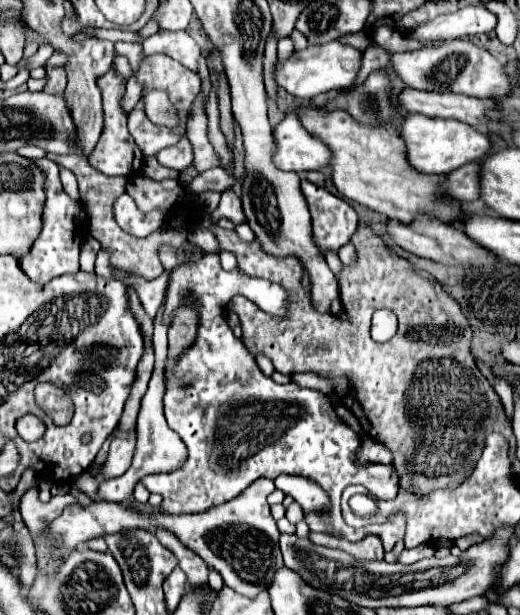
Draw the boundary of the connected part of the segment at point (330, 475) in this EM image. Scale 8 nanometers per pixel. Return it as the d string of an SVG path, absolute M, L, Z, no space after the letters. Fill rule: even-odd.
M205 256L203 260L193 262L193 264L184 263L172 273L169 294L167 294L167 302L165 302L165 312L163 312L163 324L171 326L175 310L179 310L187 300L193 300L195 310L199 314L199 330L197 330L195 342L181 354L181 358L165 360L165 396L163 396L165 418L167 418L167 424L171 426L171 430L175 430L179 434L179 438L185 442L189 456L179 470L173 470L167 474L149 474L141 480L149 492L163 496L159 510L165 510L165 514L199 514L199 512L209 510L211 506L223 504L223 502L239 496L251 482L255 482L261 476L277 478L279 474L293 474L293 476L305 476L305 478L317 482L329 496L327 520L305 520L313 532L331 530L333 534L337 534L349 542L357 542L369 534L375 534L385 542L385 552L389 552L395 546L395 542L403 540L403 534L405 534L405 548L415 548L425 542L441 540L441 526L445 526L445 498L441 498L441 490L435 490L429 496L415 496L409 492L399 492L399 496L397 496L397 474L395 474L393 466L383 466L383 464L357 466L355 464L355 450L361 444L361 438L335 416L335 410L325 394L299 388L293 382L289 382L285 386L275 384L271 378L267 378L261 372L255 358L249 356L249 352L245 350L245 344L233 336L233 330L229 328L229 324L225 320L225 306L231 302L233 296L238 294L255 302L267 314L273 314L277 318L287 316L291 298L283 286L249 276L241 270L225 272L219 264L219 256ZM369 492L377 494L381 500L381 502L377 502L379 512L373 516L373 522L389 520L387 516L401 510L401 514L405 514L405 518L407 518L407 532L405 532L405 518L401 514L395 514L391 518L391 522L387 522L383 526L375 524L375 526L367 526L361 530L351 528L353 522L359 522L359 518L351 518L349 499L355 494L367 495Z

